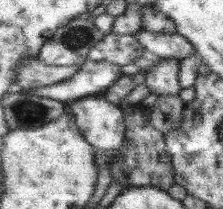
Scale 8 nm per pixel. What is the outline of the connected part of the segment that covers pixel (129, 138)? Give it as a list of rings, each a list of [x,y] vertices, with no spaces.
[[[135,108],[135,111],[124,112],[125,135],[124,142],[114,150],[98,150],[93,147],[94,166],[98,171],[108,169],[110,180],[118,182],[123,191],[134,187],[155,186],[167,191],[175,185],[173,178],[173,164],[171,155],[165,151],[164,135],[158,132],[148,118],[145,118],[143,109]]]

